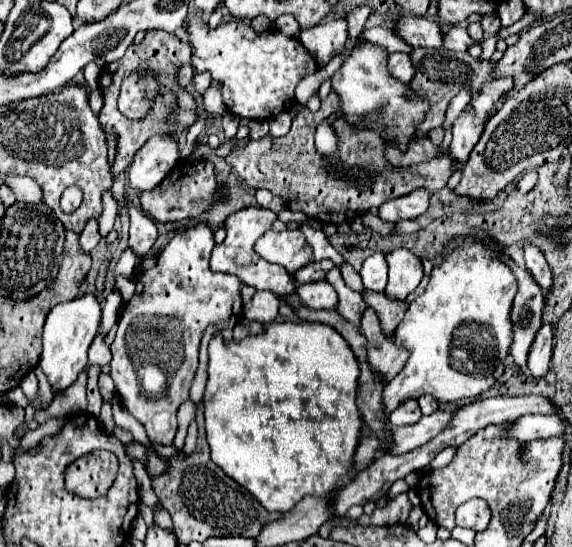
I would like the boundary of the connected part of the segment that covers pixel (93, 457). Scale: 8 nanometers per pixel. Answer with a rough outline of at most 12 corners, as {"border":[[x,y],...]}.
{"border":[[106,450],[67,467],[67,489],[101,497],[117,475]]}

